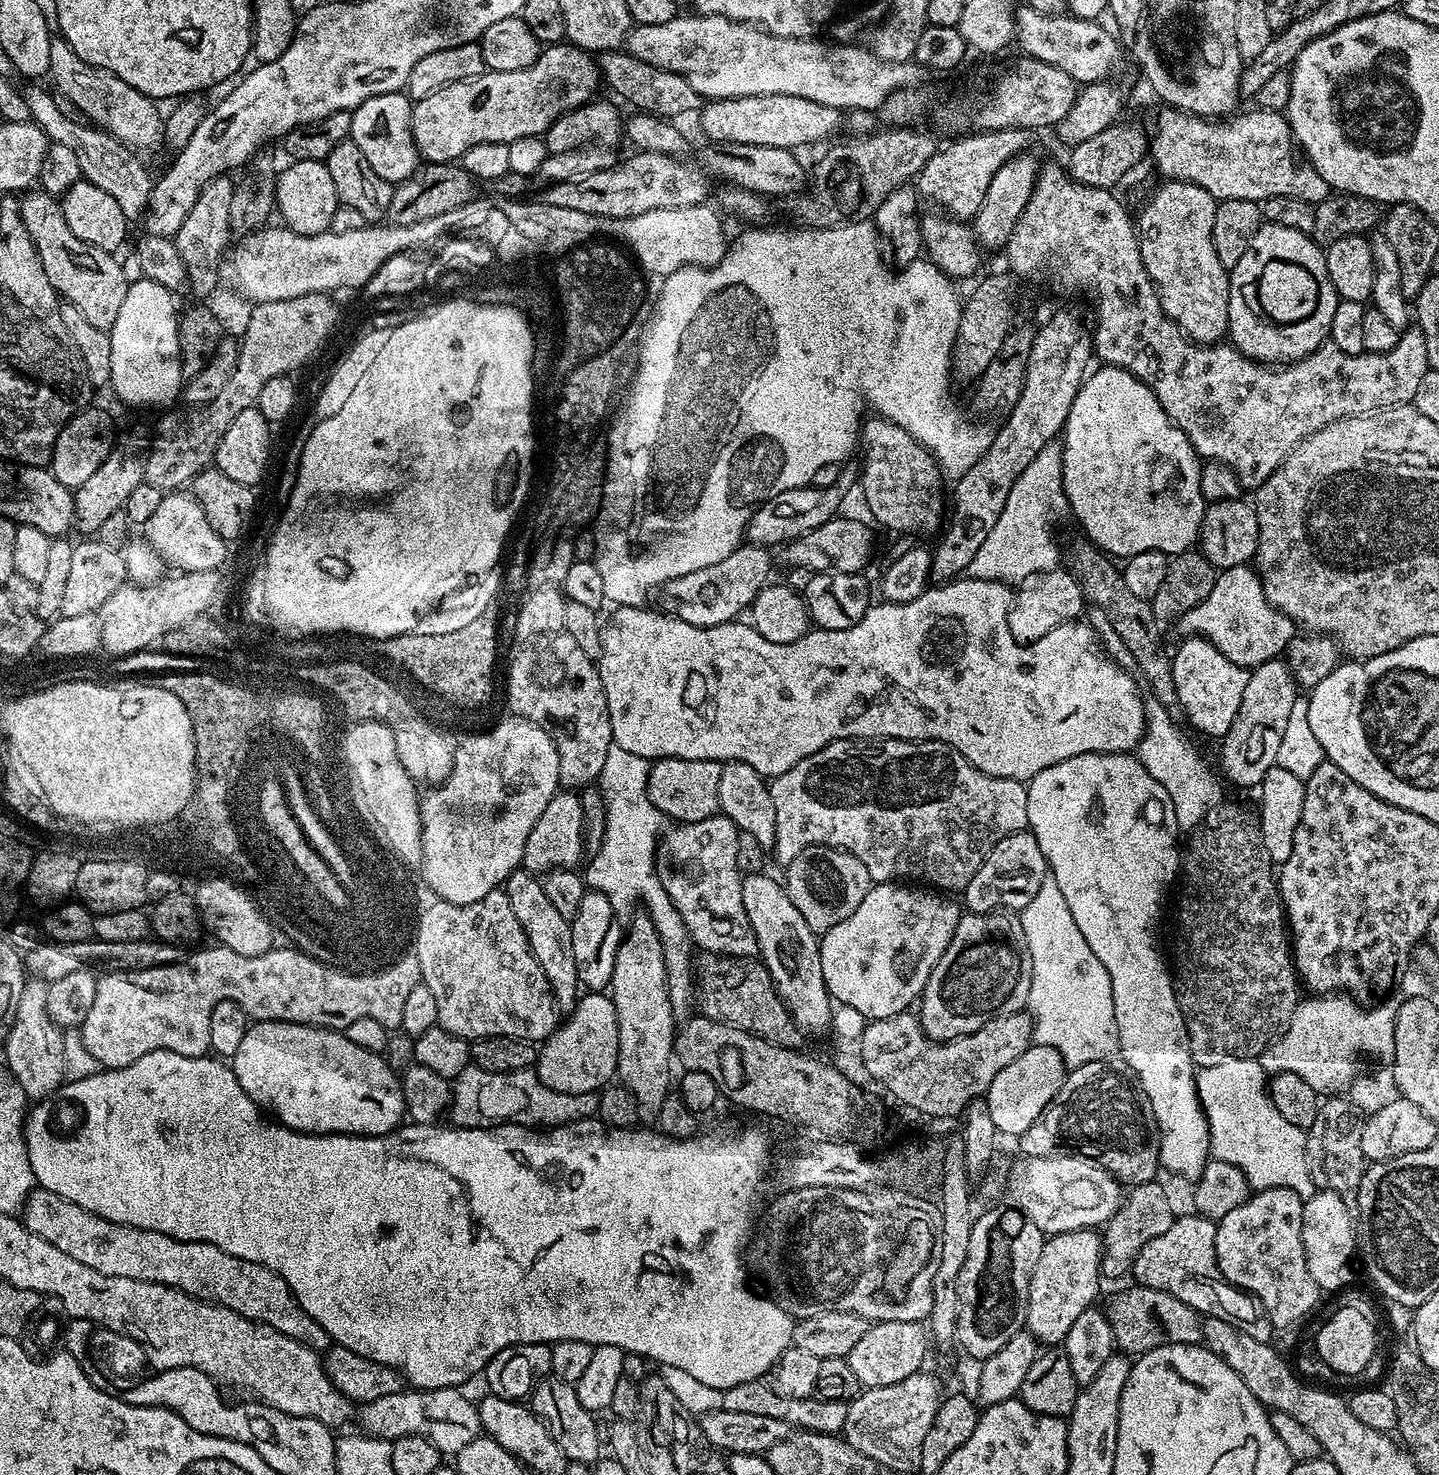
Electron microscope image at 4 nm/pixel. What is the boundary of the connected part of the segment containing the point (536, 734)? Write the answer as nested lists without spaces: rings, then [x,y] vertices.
[[[511,719],[494,725],[489,732],[466,737],[460,745],[457,743],[448,777],[419,797],[420,868],[433,897],[451,904],[469,904],[486,898],[523,865],[526,838],[530,838],[534,822],[538,822],[542,810],[546,810],[550,798],[561,787],[558,750],[550,734],[529,720]]]

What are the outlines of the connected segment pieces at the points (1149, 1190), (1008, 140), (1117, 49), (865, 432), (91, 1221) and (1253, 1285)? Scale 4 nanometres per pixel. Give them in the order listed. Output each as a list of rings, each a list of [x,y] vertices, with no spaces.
[[[1160,1182],[1129,1187],[1120,1209],[1102,1228],[1104,1252],[1100,1256],[1101,1277],[1105,1281],[1116,1280],[1119,1276],[1127,1277],[1132,1271],[1132,1263],[1138,1250],[1142,1250],[1142,1246],[1146,1246],[1146,1242],[1150,1242],[1152,1238],[1158,1238],[1158,1234],[1166,1234],[1173,1219],[1172,1200]]]
[[[1003,128],[993,132],[973,131],[961,135],[953,144],[941,147],[926,162],[918,177],[918,192],[921,197],[932,196],[937,209],[947,215],[965,222],[971,221],[982,206],[982,198],[986,198],[986,186],[990,186],[990,178],[998,174],[998,166],[1002,166],[1010,158],[1019,156],[1029,147],[1029,129]]]
[[[1030,6],[1017,7],[1015,43],[1020,43],[1020,52],[1033,56],[1035,60],[1050,62],[1058,70],[1066,70],[1077,85],[1099,84],[1112,78],[1120,68],[1122,48],[1117,37],[1100,25],[1096,20],[1083,20],[1071,14],[1055,16],[1042,14]]]
[[[872,414],[861,423],[858,448],[861,453],[864,451],[860,484],[864,487],[864,504],[869,514],[895,534],[939,533],[946,520],[945,477],[935,455],[902,430],[902,426],[879,414]]]
[[[39,1186],[33,1188],[32,1193],[28,1196],[28,1201],[24,1203],[22,1209],[22,1223],[24,1223],[34,1234],[38,1234],[38,1238],[46,1238],[46,1242],[50,1242],[54,1246],[58,1246],[58,1250],[62,1250],[62,1254],[70,1254],[70,1258],[74,1258],[74,1262],[82,1262],[82,1266],[90,1266],[90,1270],[98,1270],[98,1274],[110,1274],[114,1278],[134,1278],[142,1282],[154,1282],[155,1284],[165,1284],[167,1288],[177,1288],[179,1292],[184,1292],[188,1296],[194,1296],[198,1300],[207,1300],[210,1304],[220,1304],[223,1308],[229,1308],[244,1316],[247,1320],[254,1320],[258,1324],[265,1324],[274,1330],[278,1330],[282,1334],[286,1334],[290,1338],[294,1338],[298,1342],[302,1342],[307,1348],[313,1350],[324,1350],[329,1347],[330,1341],[326,1330],[322,1330],[322,1326],[318,1326],[318,1322],[314,1322],[314,1318],[310,1318],[310,1314],[306,1314],[306,1310],[302,1310],[302,1306],[296,1301],[295,1294],[290,1290],[290,1286],[278,1274],[274,1274],[274,1270],[270,1270],[261,1264],[254,1262],[246,1262],[234,1258],[234,1254],[226,1254],[226,1250],[222,1250],[213,1244],[203,1244],[202,1242],[194,1242],[193,1240],[175,1240],[173,1236],[167,1236],[161,1232],[154,1230],[142,1230],[138,1226],[126,1226],[118,1222],[110,1222],[106,1218],[102,1218],[98,1214],[94,1214],[90,1210],[82,1210],[82,1206],[78,1206],[74,1202],[70,1202],[66,1198],[62,1198],[62,1194],[54,1194],[50,1190]]]
[[[1261,1188],[1216,1224],[1216,1261],[1222,1274],[1259,1300],[1276,1330],[1298,1323],[1322,1296],[1306,1268],[1302,1246],[1304,1202],[1294,1190]]]

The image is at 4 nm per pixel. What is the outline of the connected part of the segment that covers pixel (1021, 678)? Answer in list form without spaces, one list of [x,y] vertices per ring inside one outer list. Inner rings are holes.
[[[957,578],[939,586],[930,586],[918,598],[914,598],[914,602],[906,602],[905,604],[889,604],[887,602],[873,603],[869,607],[868,613],[859,620],[854,626],[850,626],[846,630],[826,630],[825,628],[816,628],[805,632],[802,638],[798,638],[789,644],[779,644],[778,642],[766,642],[766,638],[762,638],[762,634],[758,634],[758,630],[752,628],[751,623],[733,622],[731,624],[719,624],[718,626],[710,626],[703,628],[702,626],[690,626],[690,622],[682,622],[676,616],[670,616],[667,612],[653,610],[647,612],[647,607],[638,608],[622,608],[617,607],[616,613],[603,625],[600,633],[600,655],[598,657],[598,667],[600,669],[600,677],[602,678],[602,686],[604,693],[608,699],[608,717],[610,718],[610,726],[612,727],[612,738],[615,747],[622,750],[630,750],[630,754],[638,754],[643,760],[655,762],[664,760],[667,756],[674,758],[686,758],[687,760],[718,760],[727,762],[737,760],[738,762],[746,762],[746,766],[754,766],[754,770],[758,770],[761,776],[765,778],[775,778],[781,776],[784,772],[788,772],[802,758],[806,758],[810,754],[814,754],[818,750],[822,750],[830,742],[835,740],[862,740],[865,742],[875,741],[877,738],[887,738],[889,740],[937,740],[943,744],[949,744],[951,748],[957,748],[967,760],[978,770],[982,770],[991,776],[998,778],[1010,778],[1011,780],[1019,780],[1027,782],[1036,777],[1042,770],[1046,770],[1046,766],[1054,766],[1058,762],[1066,762],[1066,758],[1074,758],[1078,754],[1086,754],[1087,752],[1127,752],[1131,753],[1133,749],[1139,745],[1140,740],[1144,737],[1144,701],[1145,697],[1140,696],[1140,692],[1136,689],[1136,684],[1132,681],[1133,673],[1131,671],[1123,672],[1119,668],[1119,663],[1114,662],[1113,657],[1107,655],[1104,651],[1101,641],[1098,639],[1095,629],[1087,622],[1071,622],[1058,626],[1054,630],[1050,630],[1044,637],[1038,638],[1033,644],[1020,645],[1016,644],[1014,637],[1010,634],[1010,626],[1007,625],[1007,616],[1011,612],[1013,602],[1013,589],[1005,584],[1002,580],[973,580],[971,578]]]

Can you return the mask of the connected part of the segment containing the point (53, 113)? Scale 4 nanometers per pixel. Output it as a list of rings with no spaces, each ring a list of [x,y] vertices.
[[[30,86],[25,87],[23,93],[32,116],[31,121],[39,125],[51,143],[69,147],[77,156],[81,177],[113,196],[121,207],[122,214],[130,222],[137,221],[147,211],[154,183],[153,177],[150,178],[143,164],[135,157],[137,155],[103,129],[67,118],[59,110],[56,97],[50,90],[48,92],[38,86]]]

